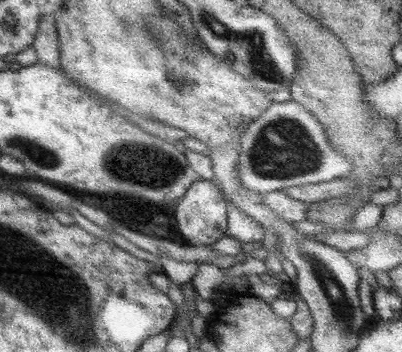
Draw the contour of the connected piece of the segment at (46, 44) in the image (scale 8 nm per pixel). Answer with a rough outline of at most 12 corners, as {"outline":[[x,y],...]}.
{"outline":[[51,16],[39,20],[32,44],[37,62],[59,69],[57,27]]}

